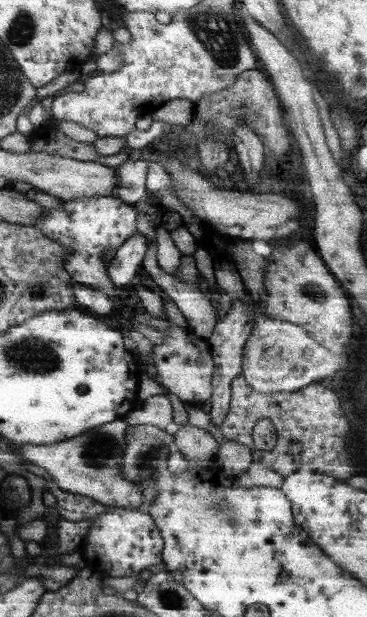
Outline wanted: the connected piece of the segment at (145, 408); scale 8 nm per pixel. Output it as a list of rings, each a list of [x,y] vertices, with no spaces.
[[[153,395],[145,399],[127,419],[131,427],[135,425],[155,425],[155,427],[167,427],[169,423],[175,423],[175,405],[169,395]]]

